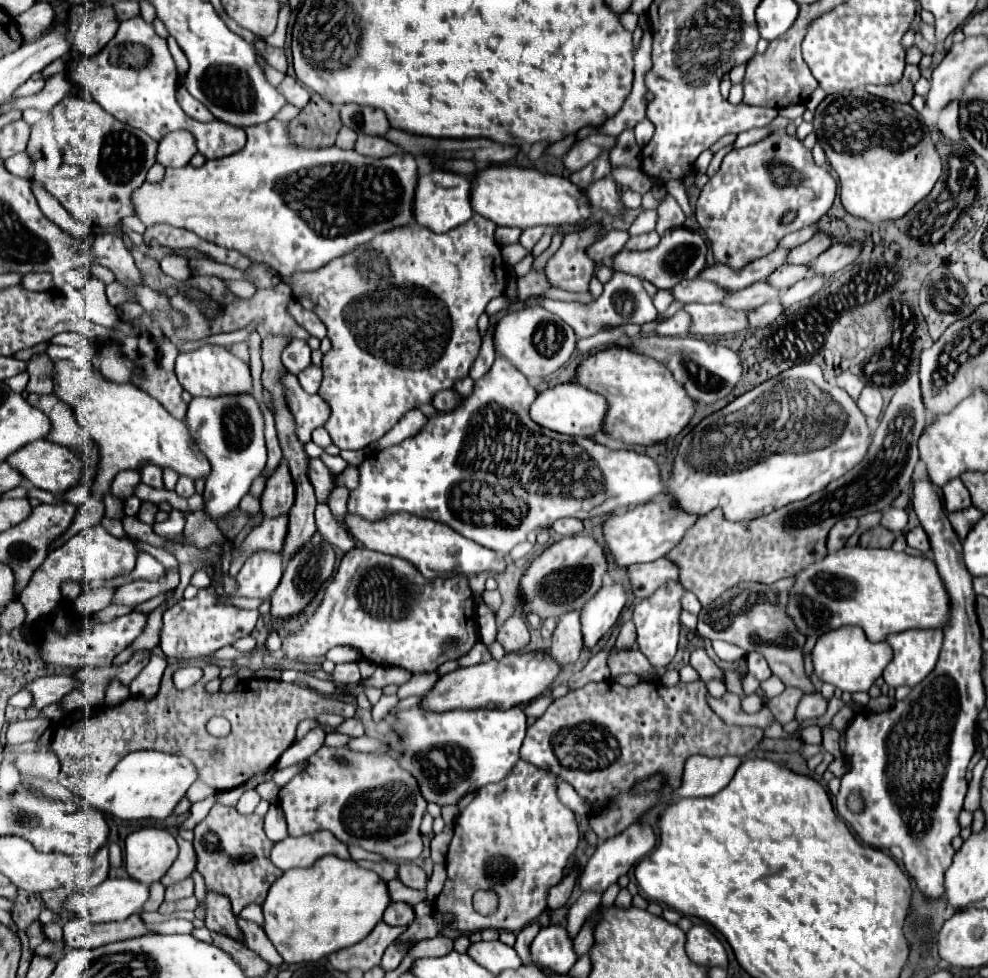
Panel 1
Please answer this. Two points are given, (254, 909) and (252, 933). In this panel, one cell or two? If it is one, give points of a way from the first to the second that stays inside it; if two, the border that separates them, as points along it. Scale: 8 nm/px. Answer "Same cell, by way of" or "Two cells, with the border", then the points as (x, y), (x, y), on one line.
Two cells, with the border (239, 915), (241, 918), (245, 918), (245, 920), (253, 921), (257, 924), (262, 925)

